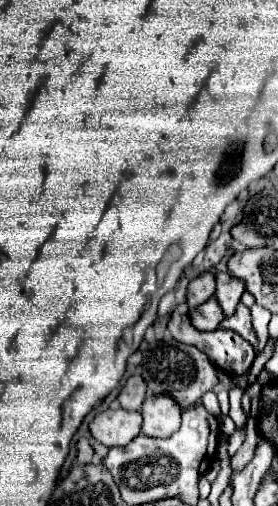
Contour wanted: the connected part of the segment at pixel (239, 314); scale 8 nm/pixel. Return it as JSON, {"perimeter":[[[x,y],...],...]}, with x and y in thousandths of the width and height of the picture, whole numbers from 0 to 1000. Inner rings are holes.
{"perimeter":[[[856,601],[842,625],[827,628],[806,628],[791,636],[791,648],[813,648],[813,652],[835,652],[849,660],[863,660],[878,672],[892,672],[914,688],[928,688],[928,672],[921,672],[921,656],[906,648],[906,628],[899,628],[899,613],[878,605],[878,601]]]}

